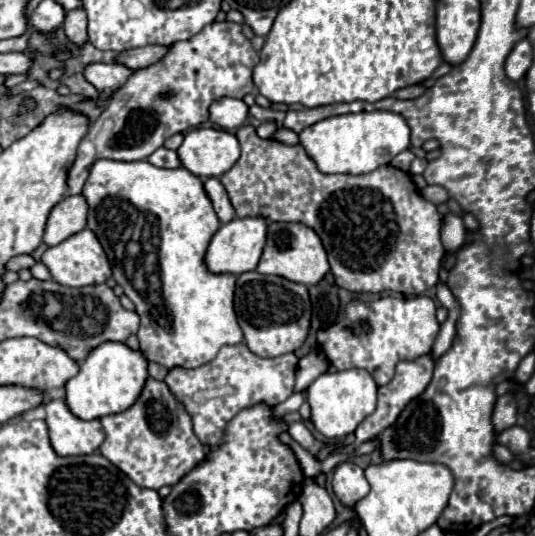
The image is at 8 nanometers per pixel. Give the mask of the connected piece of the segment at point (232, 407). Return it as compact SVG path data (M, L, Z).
M236 344L224 346L212 362L200 368L194 370L172 368L164 382L170 386L172 394L186 404L194 422L194 434L200 438L204 446L212 446L222 438L226 424L240 410L254 406L256 402L266 402L268 406L284 402L294 392L296 366L298 366L296 354L260 358L252 354L246 344Z

